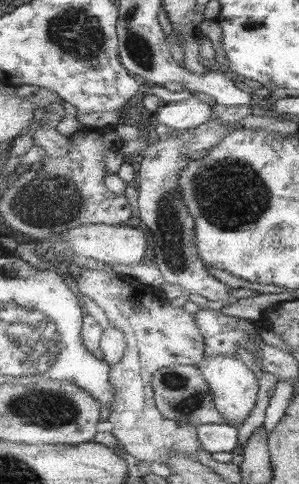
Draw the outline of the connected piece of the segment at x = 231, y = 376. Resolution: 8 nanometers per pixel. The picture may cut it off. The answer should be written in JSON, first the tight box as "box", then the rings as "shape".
{"box":[200,354,260,426],"shape":[[[221,354],[214,358],[206,357],[201,362],[200,368],[210,385],[218,410],[230,425],[242,426],[246,422],[246,418],[250,418],[250,414],[252,414],[252,410],[256,408],[256,402],[258,402],[258,392],[260,392],[258,376],[242,360],[229,354]]]}

